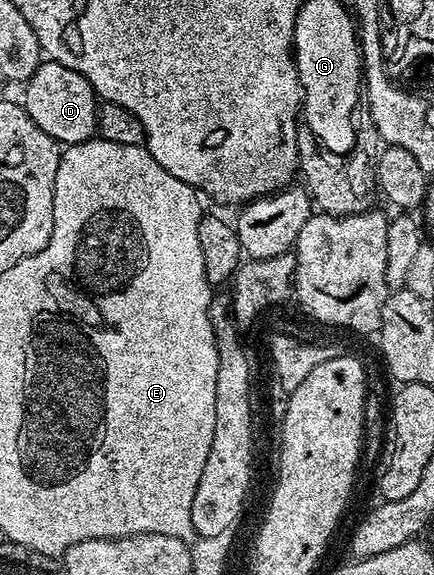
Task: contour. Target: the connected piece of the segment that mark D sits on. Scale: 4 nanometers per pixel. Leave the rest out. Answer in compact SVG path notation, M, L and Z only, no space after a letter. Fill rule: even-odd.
M42 61L38 69L23 84L24 111L46 133L61 145L84 143L97 134L96 108L98 96L96 90L74 69L66 69L66 65L58 65L51 61Z

